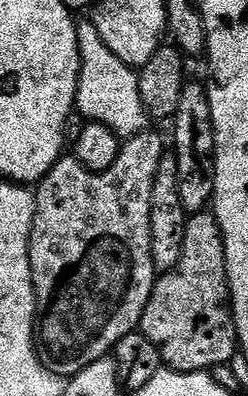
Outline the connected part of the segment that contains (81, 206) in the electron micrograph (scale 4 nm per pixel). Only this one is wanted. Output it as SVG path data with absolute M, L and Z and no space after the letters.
M152 130L140 132L137 136L128 137L121 145L121 152L111 162L111 166L102 172L89 172L72 154L62 155L57 165L35 188L33 198L33 225L29 235L29 265L33 275L33 293L37 299L37 315L35 317L35 347L41 365L51 370L56 376L68 378L79 370L91 366L91 362L106 359L112 353L113 347L127 334L138 331L141 327L143 310L153 293L153 285L159 279L157 267L153 264L151 254L151 194L155 186L155 174L159 170L162 158L167 154L167 144L161 141L161 136Z

